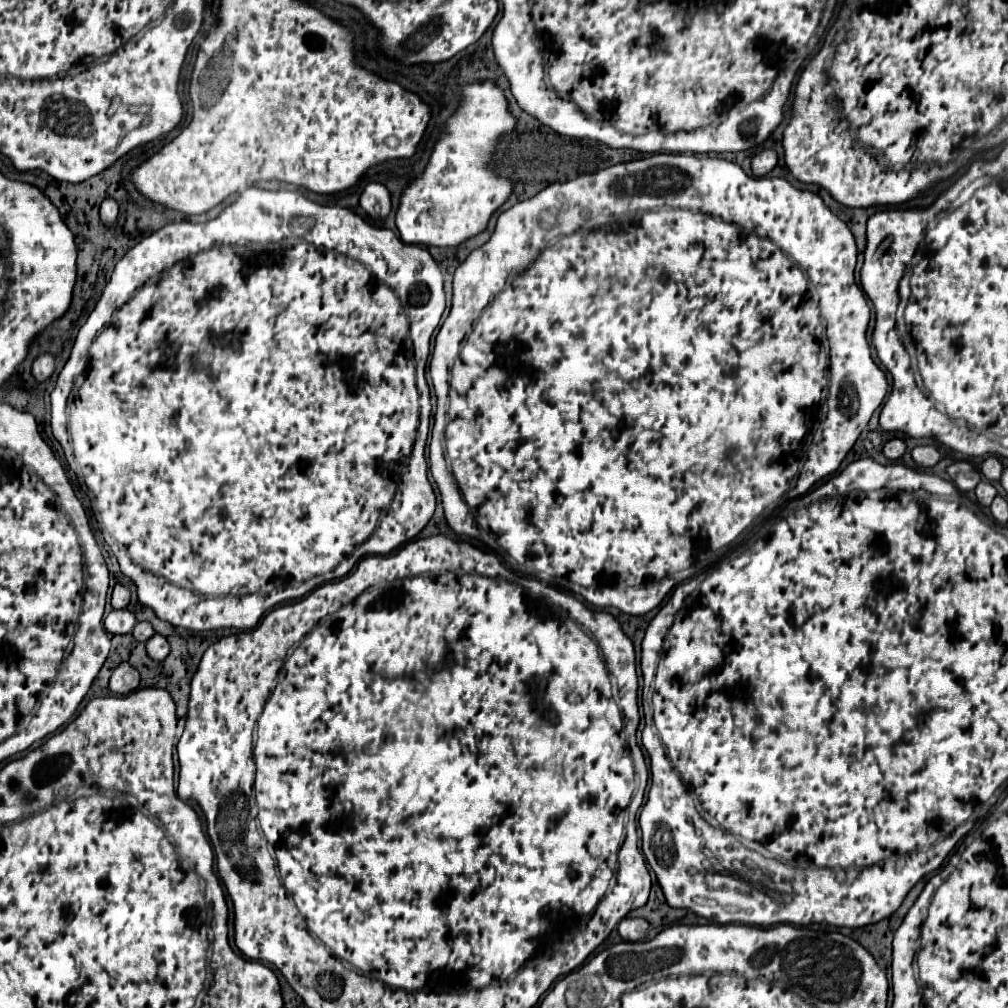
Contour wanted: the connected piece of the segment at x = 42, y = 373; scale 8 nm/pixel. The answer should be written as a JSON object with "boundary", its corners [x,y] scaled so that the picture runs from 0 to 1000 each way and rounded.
{"boundary":[[[40,352],[32,362],[34,376],[38,380],[44,380],[46,376],[50,376],[52,370],[54,370],[54,354],[52,352]]]}

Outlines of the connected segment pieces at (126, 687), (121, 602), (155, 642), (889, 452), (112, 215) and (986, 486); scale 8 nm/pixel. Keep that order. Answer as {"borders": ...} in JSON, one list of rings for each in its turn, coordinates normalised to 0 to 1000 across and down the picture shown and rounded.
{"borders":[[[[119,658],[113,666],[111,666],[111,672],[109,672],[109,686],[117,688],[117,689],[125,689],[125,688],[131,688],[139,678],[139,670],[137,666],[129,660],[129,658]]],[[[115,578],[113,586],[111,586],[111,602],[113,604],[123,604],[123,602],[127,602],[127,598],[129,598],[129,584]]],[[[151,630],[147,636],[145,636],[145,646],[147,646],[147,650],[153,654],[153,656],[161,656],[161,654],[165,654],[165,650],[169,648],[169,640],[167,640],[167,636],[165,636],[165,632],[161,632],[161,630]]],[[[883,436],[879,441],[877,441],[877,451],[883,455],[883,457],[889,457],[897,451],[899,447],[899,441],[895,436]]],[[[105,197],[101,201],[101,207],[99,207],[99,219],[103,223],[109,223],[109,221],[115,219],[115,215],[117,215],[117,203],[115,203],[115,199],[113,197]]],[[[972,477],[970,483],[968,483],[968,493],[970,493],[970,499],[972,499],[972,501],[980,503],[980,501],[986,497],[986,493],[988,493],[988,485],[984,483],[984,479]]]]}

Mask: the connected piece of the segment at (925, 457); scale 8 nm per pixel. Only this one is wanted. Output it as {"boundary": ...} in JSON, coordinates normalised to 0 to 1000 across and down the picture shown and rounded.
{"boundary":[[[917,441],[917,443],[907,443],[905,445],[905,455],[909,457],[909,461],[913,463],[927,463],[933,457],[933,449],[929,443],[925,441]]]}

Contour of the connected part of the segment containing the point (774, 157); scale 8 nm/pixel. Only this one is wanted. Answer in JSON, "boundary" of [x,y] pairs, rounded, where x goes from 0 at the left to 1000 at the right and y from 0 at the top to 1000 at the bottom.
{"boundary":[[[758,148],[746,158],[746,172],[752,176],[762,174],[772,162],[772,152],[768,148]]]}

